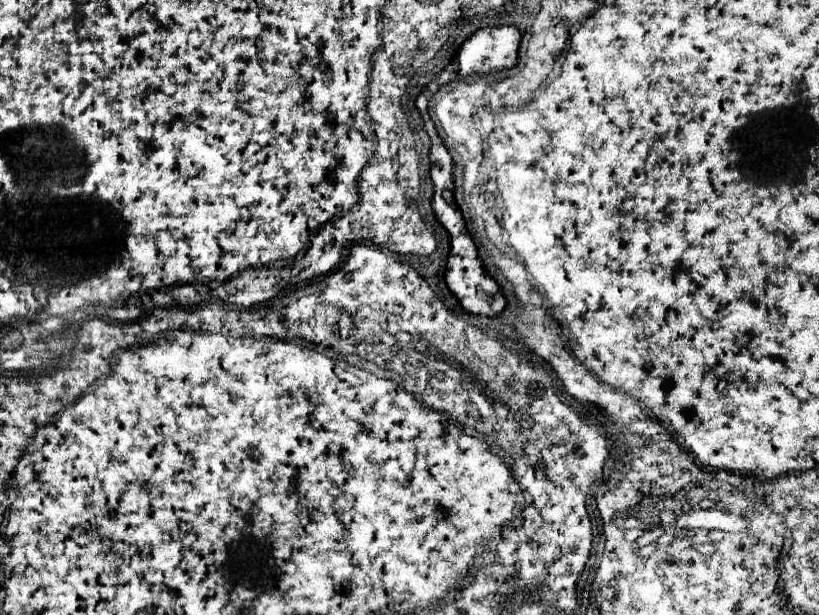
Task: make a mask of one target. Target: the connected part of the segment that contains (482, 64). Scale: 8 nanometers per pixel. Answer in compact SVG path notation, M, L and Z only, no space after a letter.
M488 26L478 28L460 46L456 60L460 74L484 74L516 66L520 46L520 30L516 26Z

